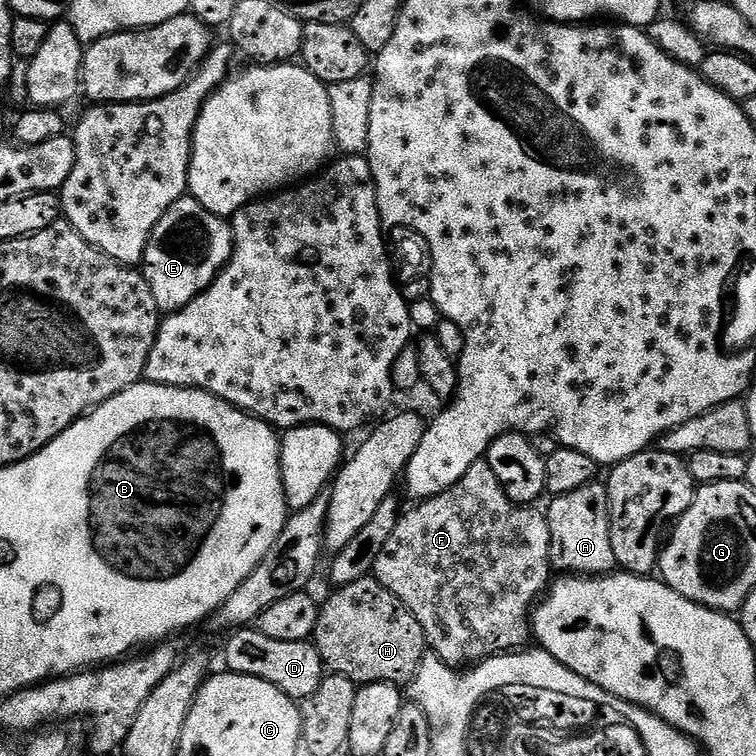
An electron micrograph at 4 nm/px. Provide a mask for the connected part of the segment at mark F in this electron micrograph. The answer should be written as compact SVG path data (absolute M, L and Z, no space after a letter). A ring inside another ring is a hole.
M483 459L474 462L474 466L470 466L470 470L466 470L466 474L462 474L462 478L457 484L450 486L450 490L429 500L419 501L409 512L407 509L401 515L398 526L394 526L394 534L390 534L386 546L382 546L382 554L378 554L374 579L382 586L386 586L386 590L390 590L390 594L394 594L394 598L398 598L398 602L402 602L402 606L406 606L406 610L410 610L410 614L418 618L418 626L422 626L427 647L445 664L460 666L463 660L479 662L485 660L487 656L503 656L505 652L515 652L529 647L533 639L532 613L541 597L549 591L550 581L554 576L550 558L548 517L538 509L536 506L512 503L510 497L502 490L498 478L494 478L494 470L490 470L487 459Z

